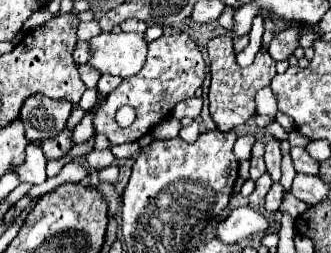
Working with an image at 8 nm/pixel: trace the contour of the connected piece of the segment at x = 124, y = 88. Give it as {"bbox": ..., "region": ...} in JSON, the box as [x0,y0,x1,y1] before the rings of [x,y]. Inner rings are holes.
{"bbox":[94,33,204,145],"region":[[[186,33],[162,35],[160,39],[148,43],[148,57],[144,67],[136,75],[126,77],[112,93],[108,93],[106,103],[94,117],[94,129],[96,133],[106,135],[108,141],[114,145],[138,141],[140,137],[150,133],[152,127],[168,119],[172,115],[172,109],[180,101],[194,97],[194,91],[202,85],[202,81],[204,81],[204,59],[196,43]],[[122,105],[130,105],[136,109],[136,121],[128,129],[118,127],[114,119],[116,111]]]}

